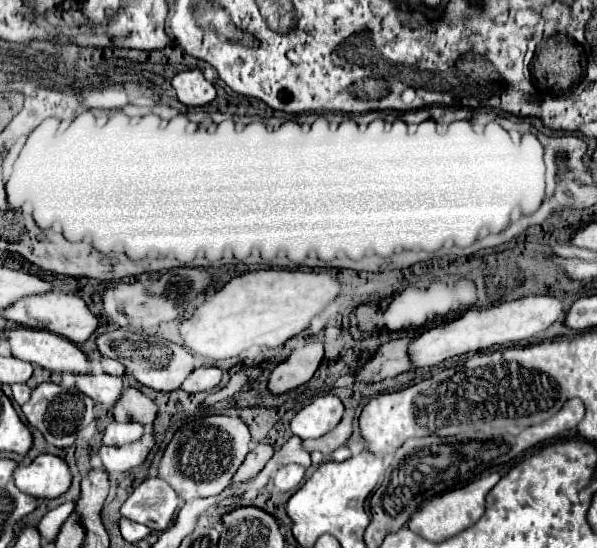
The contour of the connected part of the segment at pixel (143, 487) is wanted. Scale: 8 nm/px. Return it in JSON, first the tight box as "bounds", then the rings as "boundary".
{"bounds":[120,478,176,532],"boundary":[[[146,478],[122,504],[120,514],[148,526],[152,532],[164,532],[170,526],[176,508],[176,492],[162,482],[162,478]]]}

